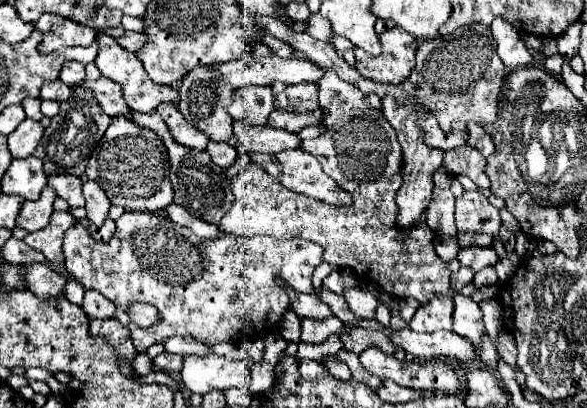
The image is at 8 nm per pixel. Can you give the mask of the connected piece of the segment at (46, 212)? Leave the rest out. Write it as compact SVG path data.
M45 186L39 200L23 204L23 208L21 208L19 216L17 216L17 226L27 230L27 232L43 230L49 224L49 218L53 214L55 196L57 196L55 190L51 190L51 186Z

